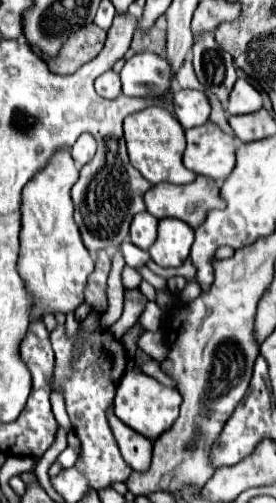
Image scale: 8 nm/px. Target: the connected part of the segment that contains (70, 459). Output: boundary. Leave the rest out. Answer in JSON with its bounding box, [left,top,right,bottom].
[57,447,77,469]

